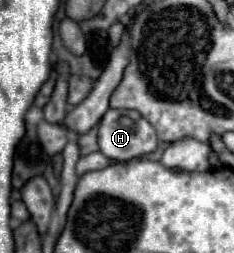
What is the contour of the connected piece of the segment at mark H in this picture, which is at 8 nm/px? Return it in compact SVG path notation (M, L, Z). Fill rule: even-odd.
M109 109L99 123L99 149L115 161L139 159L157 149L157 133L137 111Z

